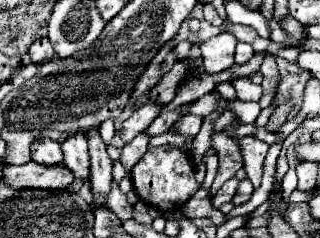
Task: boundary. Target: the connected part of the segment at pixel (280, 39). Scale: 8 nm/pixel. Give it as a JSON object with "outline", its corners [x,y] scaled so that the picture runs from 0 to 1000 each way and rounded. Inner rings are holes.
{"outline":[[[853,76],[834,84],[834,97],[847,122],[844,164],[856,176],[884,181],[894,189],[913,189],[909,164],[878,122],[875,105]]]}

